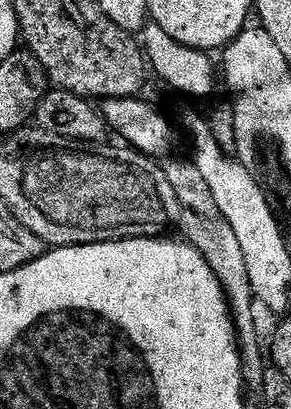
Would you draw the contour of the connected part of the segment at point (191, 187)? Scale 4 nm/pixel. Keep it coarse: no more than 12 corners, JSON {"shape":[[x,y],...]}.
{"shape":[[192,160],[164,162],[184,240],[215,271],[237,331],[241,380],[267,357],[239,239]]}

